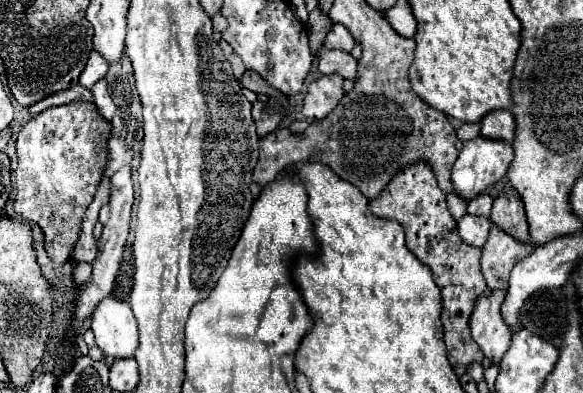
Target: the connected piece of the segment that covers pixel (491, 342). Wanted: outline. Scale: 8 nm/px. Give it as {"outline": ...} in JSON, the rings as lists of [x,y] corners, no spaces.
{"outline":[[[492,291],[488,297],[480,297],[470,319],[472,339],[480,345],[484,357],[496,365],[502,361],[512,341],[512,329],[506,325],[500,311],[504,299],[506,291]]]}

